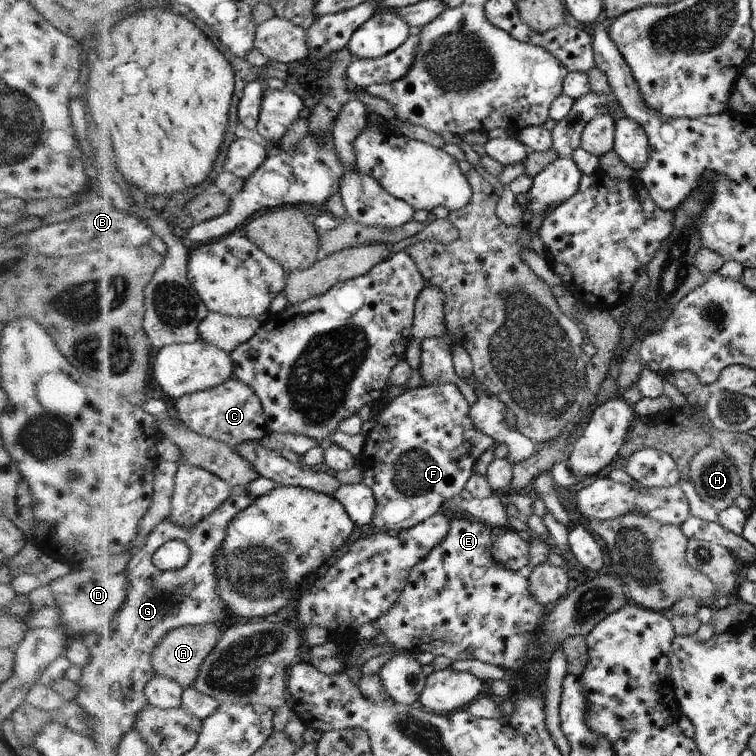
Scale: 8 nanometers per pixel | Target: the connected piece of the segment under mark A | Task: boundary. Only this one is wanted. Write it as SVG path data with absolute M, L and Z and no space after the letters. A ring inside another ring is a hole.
M210 622L206 626L184 626L172 630L172 633L168 634L154 650L155 669L159 674L170 676L170 678L180 682L186 689L190 689L196 684L206 658L215 652L224 631L224 625L214 622Z

